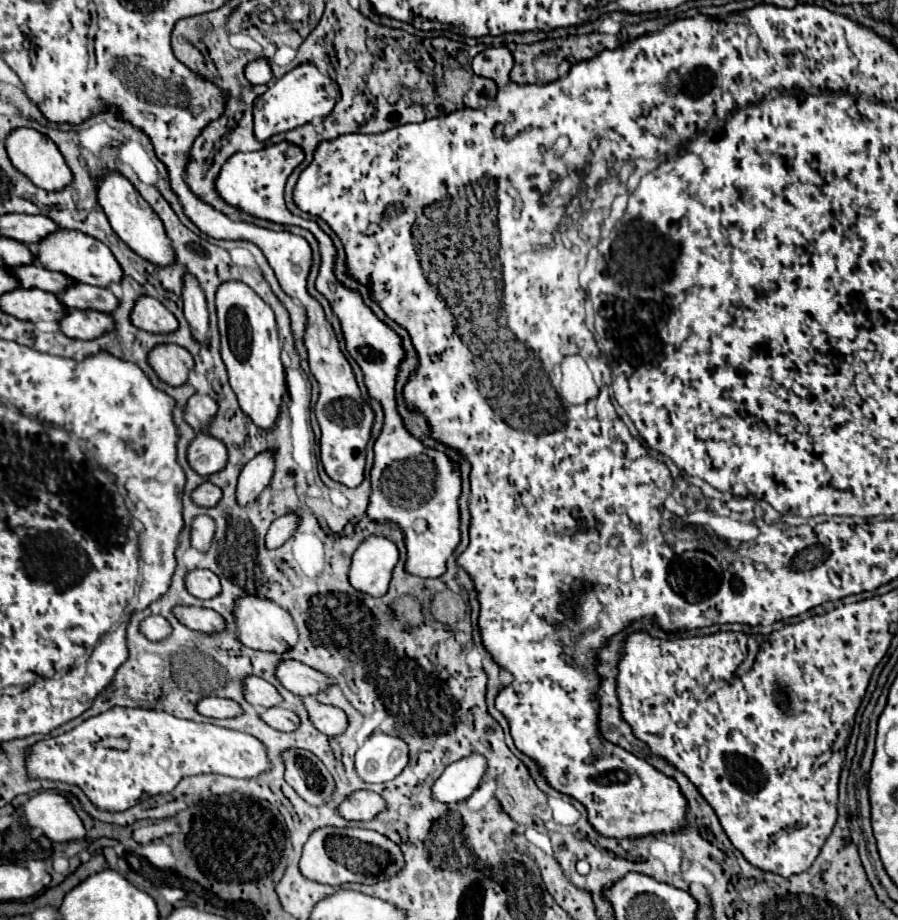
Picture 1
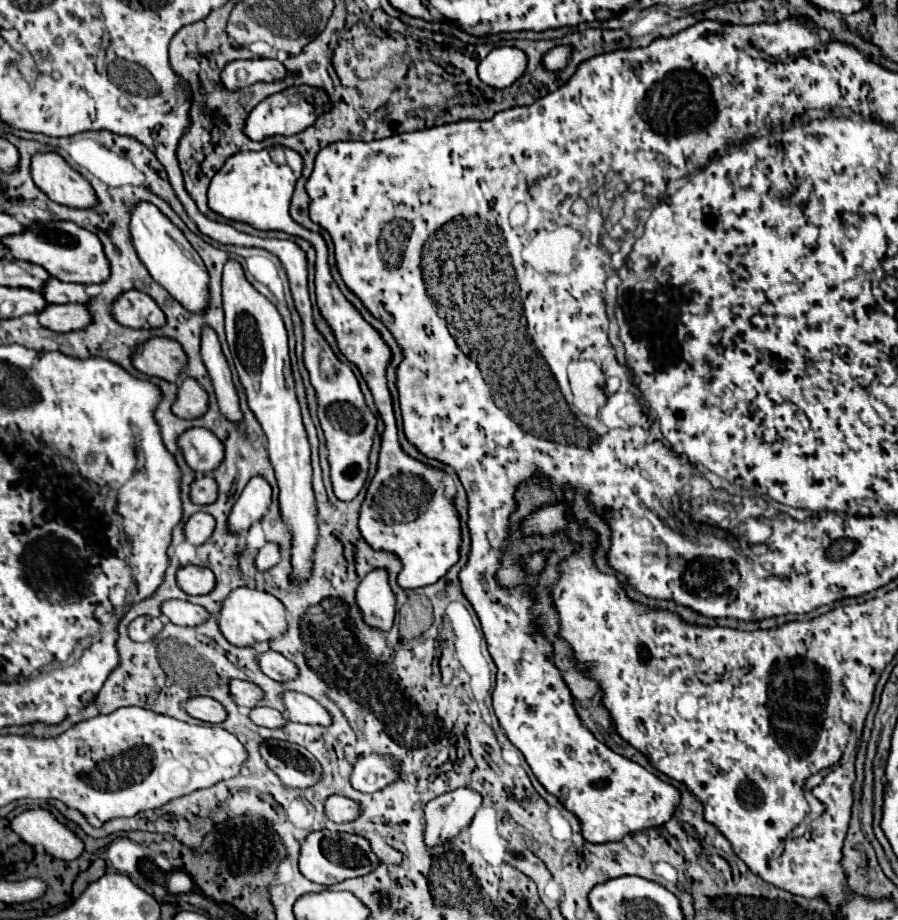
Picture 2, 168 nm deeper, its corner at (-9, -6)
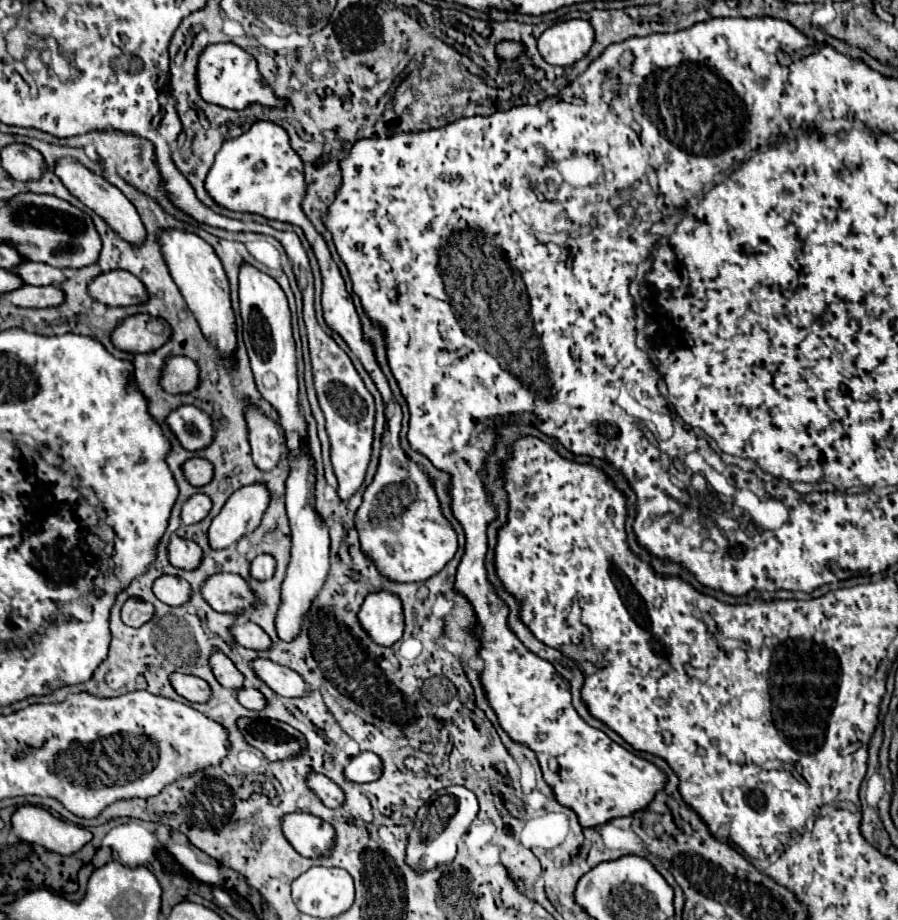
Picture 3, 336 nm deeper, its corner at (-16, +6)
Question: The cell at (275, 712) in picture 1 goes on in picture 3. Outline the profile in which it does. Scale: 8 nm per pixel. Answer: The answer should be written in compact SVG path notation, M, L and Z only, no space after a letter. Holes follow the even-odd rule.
M240 688L236 692L236 700L244 706L244 708L250 708L250 710L262 710L266 706L266 700L262 696L260 690L256 688Z

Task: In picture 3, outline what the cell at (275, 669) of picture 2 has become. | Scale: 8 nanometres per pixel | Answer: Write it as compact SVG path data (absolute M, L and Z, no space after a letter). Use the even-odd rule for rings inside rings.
M234 622L232 628L230 628L234 640L244 646L244 648L252 648L252 650L266 650L270 648L270 638L268 634L254 622L244 622L244 624L238 624Z

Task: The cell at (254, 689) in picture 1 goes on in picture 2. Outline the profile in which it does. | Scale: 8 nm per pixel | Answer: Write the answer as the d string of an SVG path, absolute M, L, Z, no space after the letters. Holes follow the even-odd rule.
M231 680L229 692L231 692L231 698L237 702L237 706L241 706L241 708L245 706L249 710L259 706L259 702L265 696L261 692L261 688L257 688L257 684L249 684L247 680Z

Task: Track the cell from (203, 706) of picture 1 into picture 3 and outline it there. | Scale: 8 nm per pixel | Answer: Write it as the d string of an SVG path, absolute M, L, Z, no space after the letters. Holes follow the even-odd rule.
M174 672L170 676L170 684L188 702L206 702L210 698L210 686L208 686L208 682L196 678L196 676Z

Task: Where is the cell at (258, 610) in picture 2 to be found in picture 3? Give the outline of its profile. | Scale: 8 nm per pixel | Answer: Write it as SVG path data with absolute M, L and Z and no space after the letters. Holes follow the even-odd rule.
M212 574L202 584L202 598L218 612L236 614L256 602L254 592L238 574Z

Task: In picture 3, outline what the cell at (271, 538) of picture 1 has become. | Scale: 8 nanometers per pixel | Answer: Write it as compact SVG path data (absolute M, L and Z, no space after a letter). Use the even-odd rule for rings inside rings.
M260 554L254 558L250 566L250 576L254 580L268 580L274 576L274 566L276 566L276 560L270 554Z

